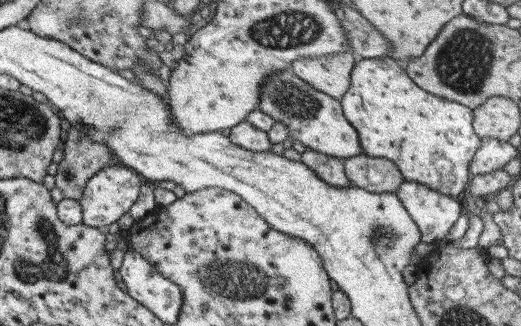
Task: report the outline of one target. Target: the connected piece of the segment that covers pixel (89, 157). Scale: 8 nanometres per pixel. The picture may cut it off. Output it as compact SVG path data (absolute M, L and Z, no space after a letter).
M71 125L66 129L62 158L53 176L54 185L64 198L78 200L86 181L96 171L113 164L114 157L106 144L90 140L84 130Z

